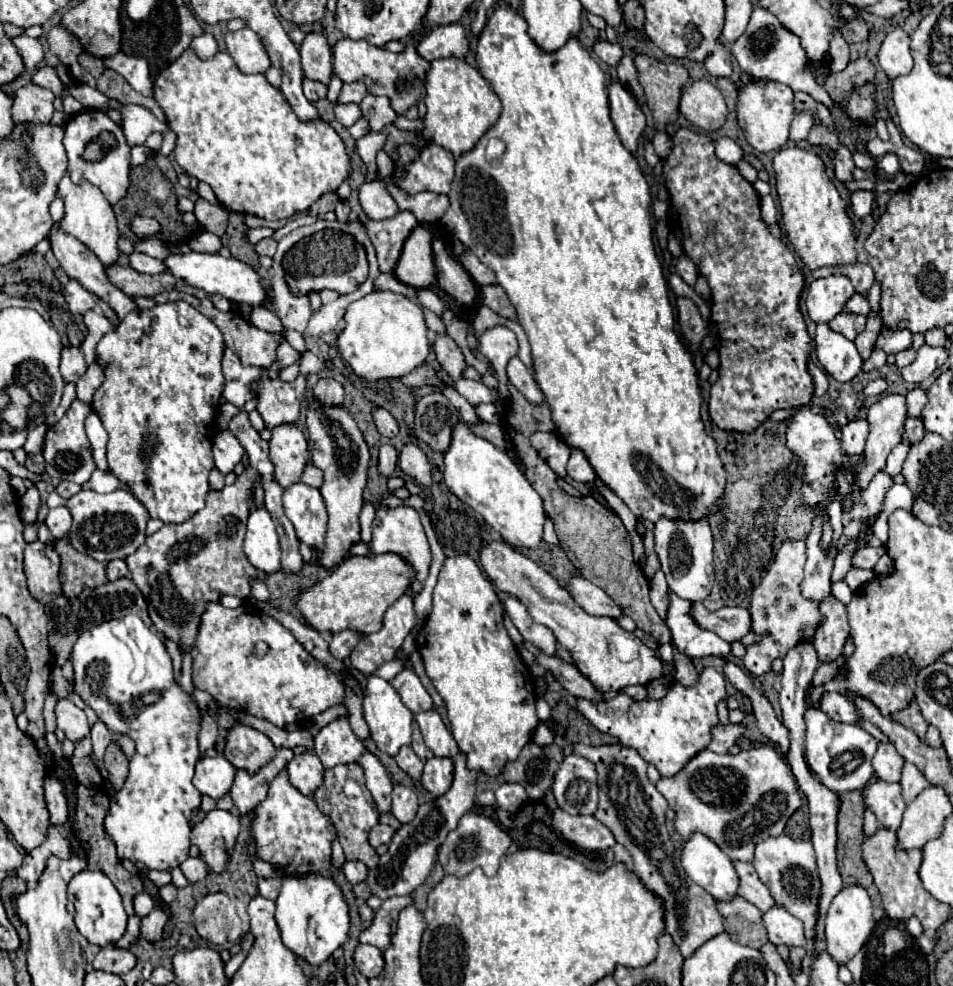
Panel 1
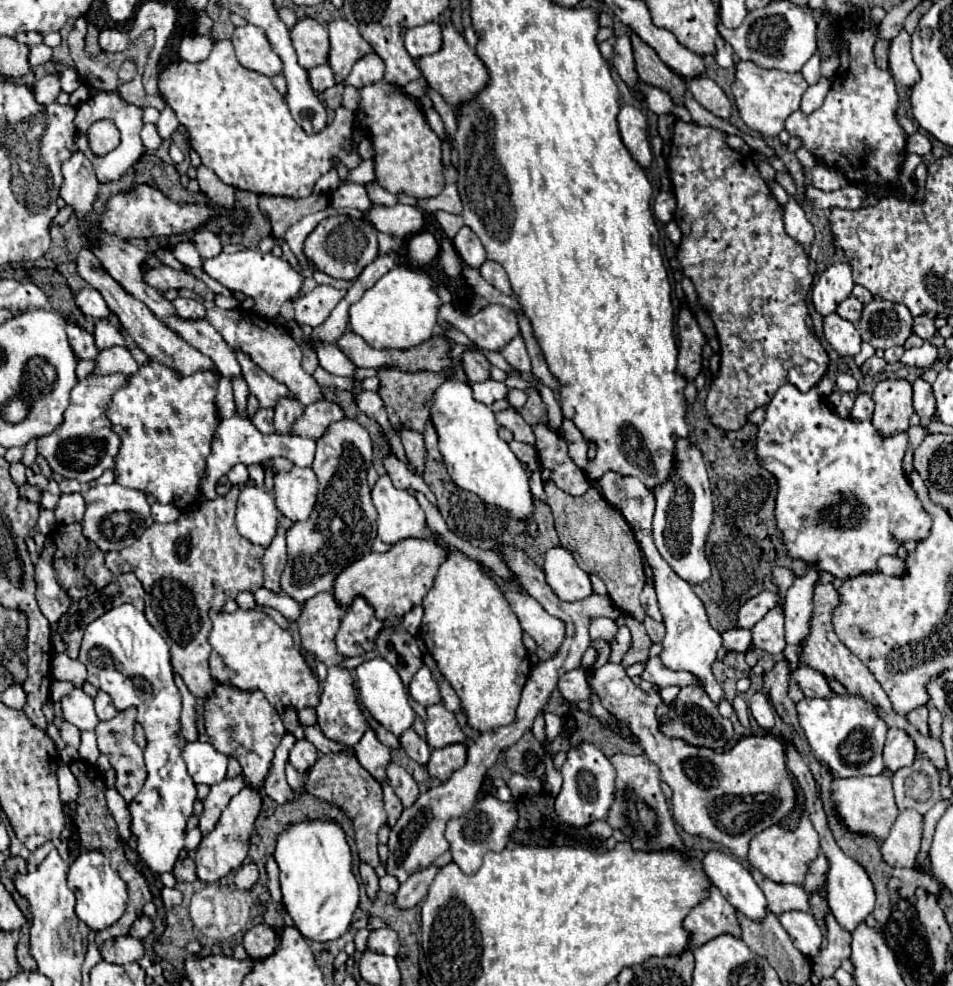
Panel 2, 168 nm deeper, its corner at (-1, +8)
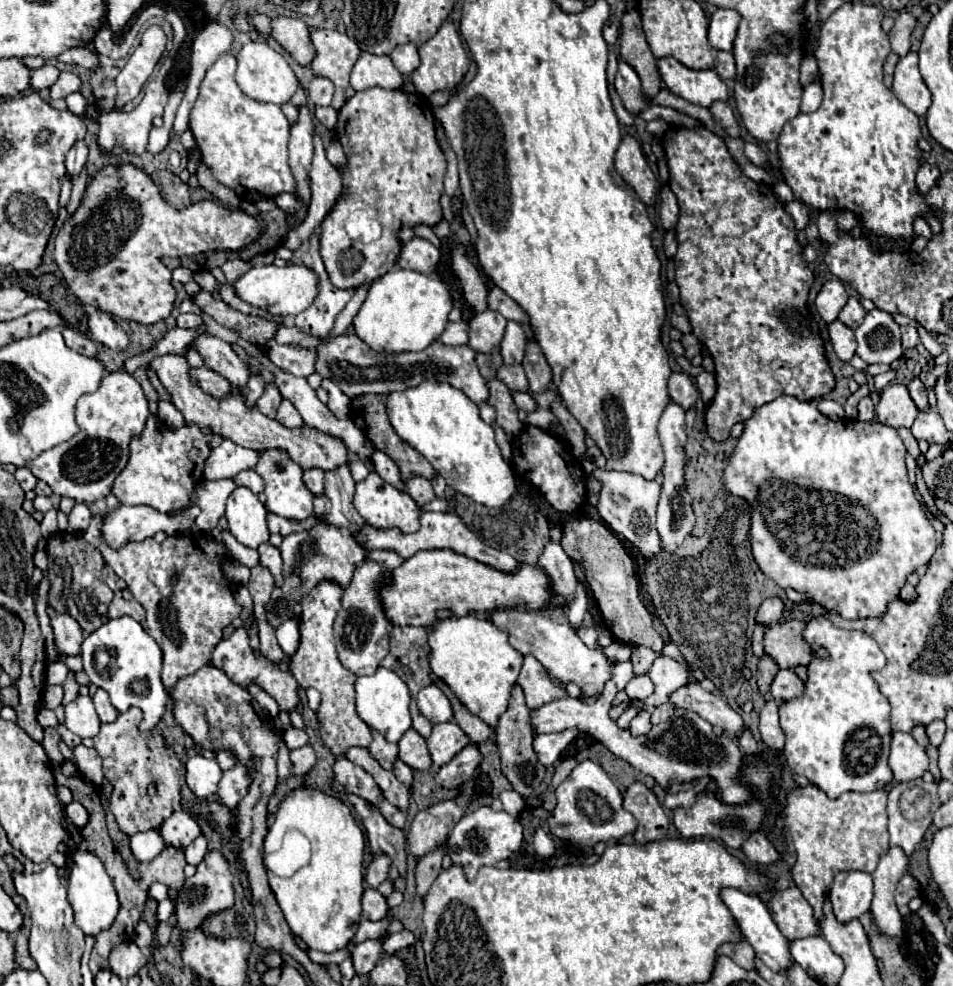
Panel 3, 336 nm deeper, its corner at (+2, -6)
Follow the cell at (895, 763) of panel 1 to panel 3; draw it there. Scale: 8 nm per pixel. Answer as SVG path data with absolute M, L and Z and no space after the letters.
M895 731L891 741L889 767L893 769L895 781L903 783L903 781L919 779L927 771L929 759L927 759L927 753L911 737L911 733Z

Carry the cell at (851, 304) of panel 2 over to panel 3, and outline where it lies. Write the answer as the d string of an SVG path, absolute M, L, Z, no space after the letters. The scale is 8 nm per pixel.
M849 297L847 305L845 305L845 307L841 309L841 313L839 313L839 319L841 319L847 327L857 329L857 327L863 323L865 313L867 313L867 311L861 307L859 299L857 299L857 297Z

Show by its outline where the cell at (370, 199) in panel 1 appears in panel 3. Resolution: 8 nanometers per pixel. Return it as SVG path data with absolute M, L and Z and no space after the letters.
M415 237L411 243L401 245L401 255L397 265L403 269L425 273L425 275L437 275L441 267L439 261L441 261L439 249L433 243Z

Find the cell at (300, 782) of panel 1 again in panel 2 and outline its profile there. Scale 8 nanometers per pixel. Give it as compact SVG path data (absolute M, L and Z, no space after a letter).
M306 739L296 741L296 745L290 751L290 765L302 775L308 773L308 769L316 763L316 759L318 759L316 747L310 741L306 741Z

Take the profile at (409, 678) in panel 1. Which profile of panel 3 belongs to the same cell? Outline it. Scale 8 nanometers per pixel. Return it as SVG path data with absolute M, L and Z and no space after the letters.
M429 685L425 689L419 691L417 695L417 705L419 705L419 711L433 723L447 723L453 719L453 709L451 709L451 703L449 699L445 697L445 693L435 687L435 685Z

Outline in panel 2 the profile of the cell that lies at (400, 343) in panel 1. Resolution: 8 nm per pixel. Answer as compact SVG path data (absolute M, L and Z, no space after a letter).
M396 265L350 307L350 329L372 349L408 351L434 335L438 325L438 307L440 299L432 289L432 277L422 269Z

